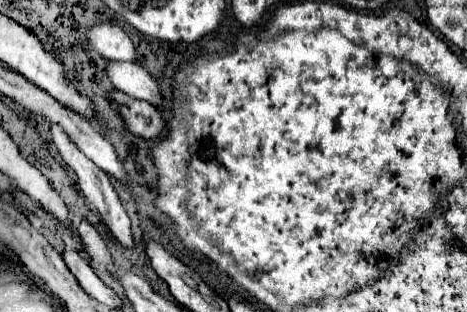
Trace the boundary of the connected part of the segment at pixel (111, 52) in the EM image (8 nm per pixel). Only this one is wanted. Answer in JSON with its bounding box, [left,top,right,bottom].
[87,23,137,61]

